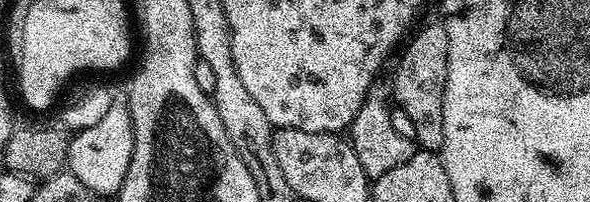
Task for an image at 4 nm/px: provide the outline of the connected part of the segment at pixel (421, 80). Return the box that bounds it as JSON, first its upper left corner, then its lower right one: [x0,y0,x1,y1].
[393,22,448,152]

